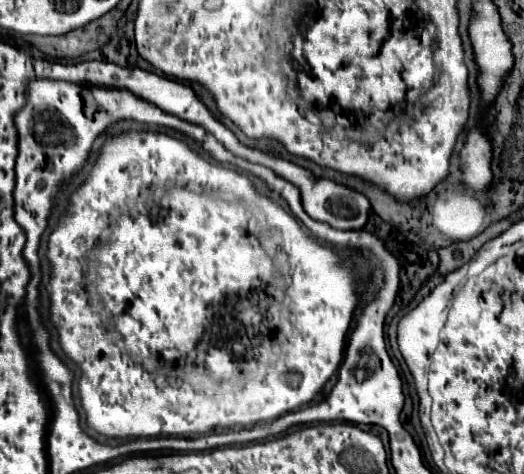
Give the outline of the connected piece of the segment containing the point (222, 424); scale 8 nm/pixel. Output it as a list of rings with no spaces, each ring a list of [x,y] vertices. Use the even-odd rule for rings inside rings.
[[[126,133],[126,135],[114,137],[114,139],[106,139],[106,145],[102,147],[99,155],[97,157],[92,155],[76,176],[81,180],[77,181],[74,186],[70,181],[70,189],[63,192],[57,199],[56,207],[48,220],[48,227],[42,234],[40,241],[39,257],[43,266],[44,280],[50,278],[50,263],[52,263],[52,281],[48,287],[50,299],[52,299],[52,325],[60,333],[60,345],[66,351],[66,355],[70,359],[74,359],[82,369],[82,379],[78,381],[78,387],[80,387],[80,401],[86,411],[86,421],[98,433],[108,435],[108,437],[130,437],[130,439],[160,437],[160,435],[199,437],[211,432],[242,429],[242,427],[252,427],[256,423],[272,421],[288,411],[294,411],[294,409],[310,403],[342,361],[346,333],[350,329],[350,319],[360,303],[358,295],[356,295],[356,286],[360,293],[373,294],[376,289],[378,290],[382,286],[384,280],[383,270],[379,264],[377,264],[377,276],[371,276],[370,265],[361,253],[344,259],[336,257],[332,253],[332,249],[316,243],[316,239],[310,237],[310,234],[298,224],[297,219],[288,215],[291,214],[289,211],[278,207],[268,197],[262,197],[260,193],[256,193],[252,183],[248,181],[248,177],[234,173],[234,170],[192,151],[188,145],[196,146],[194,140],[190,138],[181,138],[181,140],[186,143],[182,143],[174,137],[162,135],[162,133]],[[156,187],[164,187],[162,193],[156,193],[160,207],[156,207],[156,211],[148,211],[142,203],[142,198],[147,198],[148,193],[154,193]],[[106,227],[110,227],[110,241],[106,245],[100,245],[100,235]],[[244,251],[250,257],[246,273],[242,273],[242,275],[240,275],[240,271],[228,273],[228,269],[224,271],[222,267],[218,267],[220,257],[216,261],[216,253],[242,255]],[[357,276],[368,282],[359,280],[356,285]],[[288,297],[292,300],[290,303],[292,329],[286,335],[280,335],[280,333],[266,335],[264,329],[268,325],[288,323],[288,319],[284,319],[284,307],[288,307]],[[134,357],[140,357],[146,363],[150,361],[150,365],[136,365]]]

